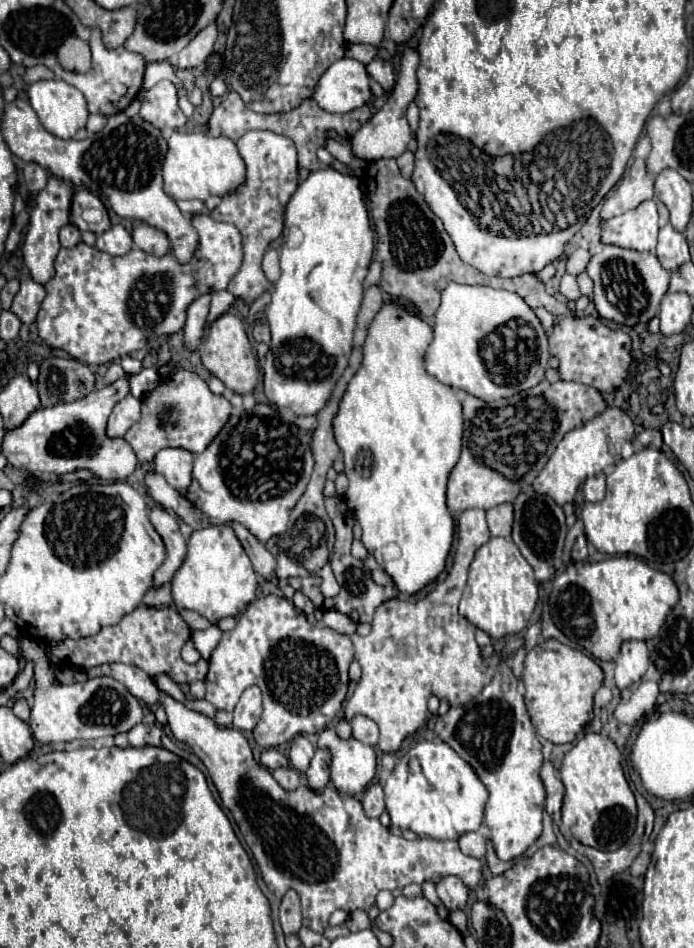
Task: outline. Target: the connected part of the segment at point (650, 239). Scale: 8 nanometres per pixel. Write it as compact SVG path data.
M645 200L637 208L607 220L601 232L601 242L639 252L653 252L657 244L657 230L655 200Z

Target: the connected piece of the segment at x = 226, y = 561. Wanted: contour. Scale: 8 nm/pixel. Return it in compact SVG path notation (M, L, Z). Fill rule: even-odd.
M221 524L195 530L191 534L189 552L181 568L175 572L171 586L177 610L195 610L215 624L217 620L225 616L237 616L247 608L247 604L255 598L257 576L249 556L245 554L241 542L235 538L231 526Z

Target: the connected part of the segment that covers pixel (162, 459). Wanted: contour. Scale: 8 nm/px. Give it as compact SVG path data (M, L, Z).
M165 448L155 456L155 472L165 476L167 484L185 492L191 484L191 468L193 468L193 454L181 448Z

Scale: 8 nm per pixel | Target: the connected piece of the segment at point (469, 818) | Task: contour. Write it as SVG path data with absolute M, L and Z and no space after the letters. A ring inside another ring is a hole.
M429 740L415 744L397 762L383 788L393 826L439 840L457 840L459 834L475 832L483 822L483 808L489 796L475 770L451 746Z

